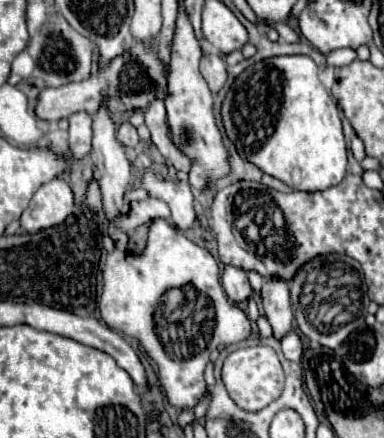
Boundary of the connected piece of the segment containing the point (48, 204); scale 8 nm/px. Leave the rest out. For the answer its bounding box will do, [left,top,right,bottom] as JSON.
[19,178,73,234]

